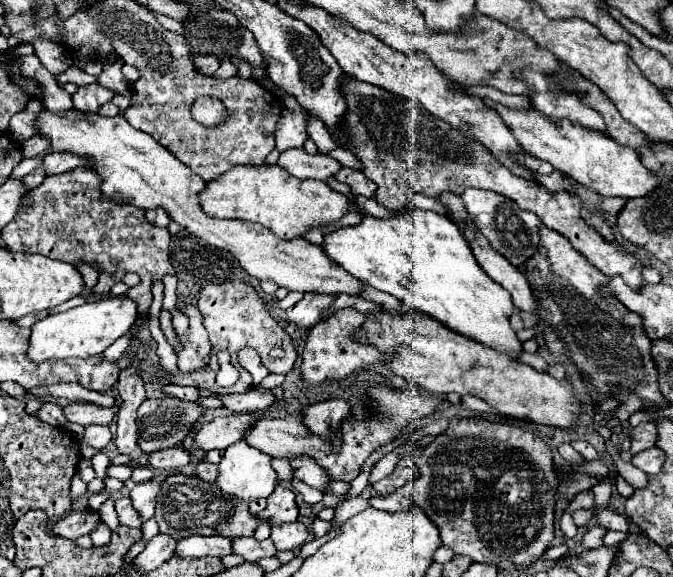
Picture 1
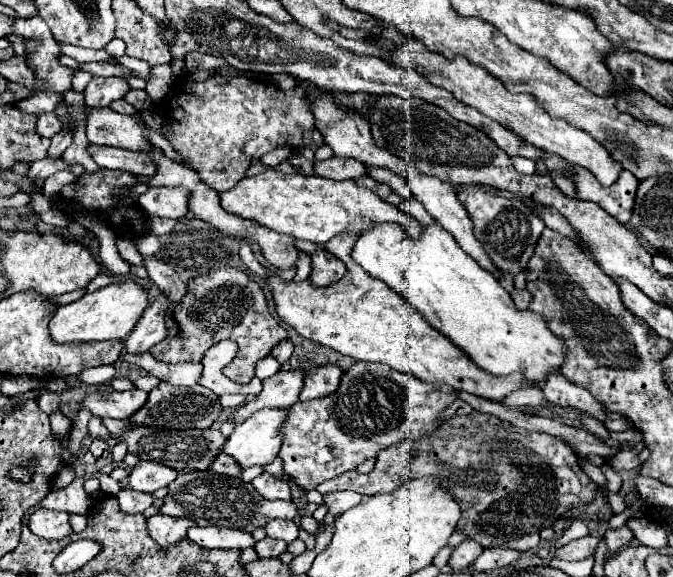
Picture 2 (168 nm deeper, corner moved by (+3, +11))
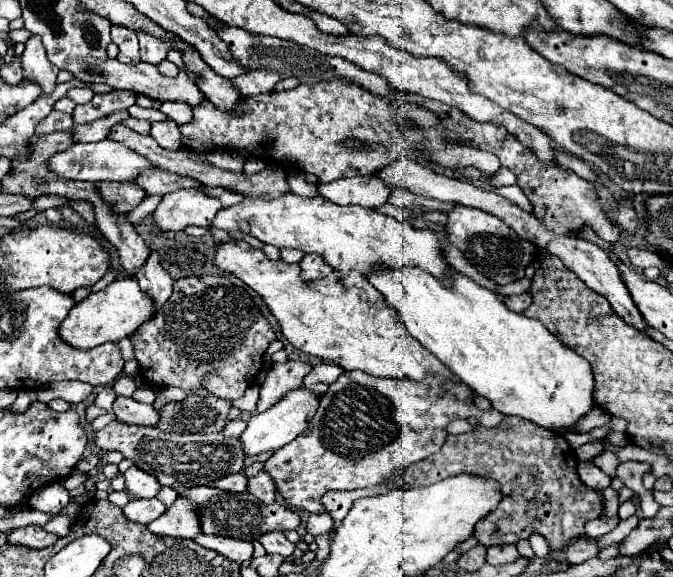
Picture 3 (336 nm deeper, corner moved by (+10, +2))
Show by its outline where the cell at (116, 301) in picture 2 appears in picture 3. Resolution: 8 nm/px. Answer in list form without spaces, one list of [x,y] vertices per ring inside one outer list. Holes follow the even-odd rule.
[[[124,277],[110,283],[106,289],[90,293],[84,301],[76,303],[60,325],[60,337],[78,349],[92,349],[102,343],[118,343],[122,337],[132,335],[142,323],[154,317],[154,301],[140,289],[136,277]]]

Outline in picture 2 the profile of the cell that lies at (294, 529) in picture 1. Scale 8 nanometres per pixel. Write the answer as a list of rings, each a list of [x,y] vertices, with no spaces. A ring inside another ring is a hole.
[[[269,520],[265,530],[267,530],[267,536],[281,538],[285,542],[293,542],[299,536],[299,528],[293,520]]]

